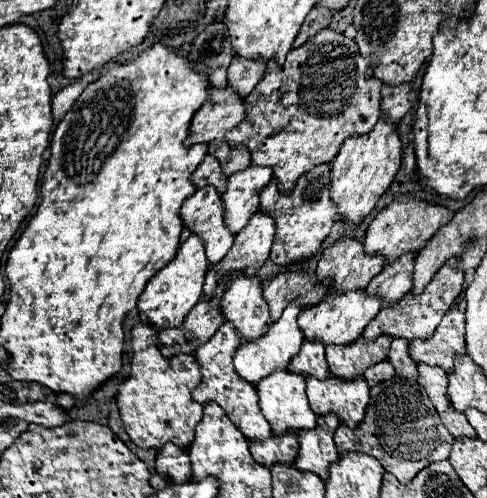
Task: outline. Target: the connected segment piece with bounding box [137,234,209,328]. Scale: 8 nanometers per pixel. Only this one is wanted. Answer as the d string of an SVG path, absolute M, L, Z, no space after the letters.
M191 234L179 246L177 256L147 282L143 294L139 296L137 310L157 328L179 326L183 322L183 318L187 316L187 312L199 302L199 298L203 294L203 282L205 282L207 270L209 270L209 262L205 256L203 240L197 234Z

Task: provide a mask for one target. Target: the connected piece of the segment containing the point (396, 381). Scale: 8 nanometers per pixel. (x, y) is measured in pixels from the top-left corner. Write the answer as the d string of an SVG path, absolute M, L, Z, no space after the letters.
M393 376L371 386L371 402L367 406L363 422L355 428L349 428L341 422L333 436L339 454L351 450L371 454L399 482L409 482L431 462L447 460L453 444L453 436L443 426L427 392L415 380L401 376Z

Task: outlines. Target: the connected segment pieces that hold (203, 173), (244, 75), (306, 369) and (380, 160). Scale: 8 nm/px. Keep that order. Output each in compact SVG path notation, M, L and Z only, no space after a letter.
M211 154L205 156L205 160L199 164L199 168L191 176L191 180L197 188L213 184L219 190L219 194L223 194L227 188L227 176L225 176L219 160L215 160L215 156L211 156Z
M235 58L229 66L229 86L237 90L237 94L247 96L257 82L265 74L265 62L261 60L251 60L251 58Z
M303 340L301 350L297 356L293 356L291 364L287 366L293 372L303 372L305 376L327 376L329 366L325 360L325 348L319 340Z
M387 118L377 120L371 132L349 136L343 142L339 154L331 162L331 200L337 204L339 216L353 224L359 224L373 210L379 196L391 186L401 166L401 148L403 144L399 138L397 124Z

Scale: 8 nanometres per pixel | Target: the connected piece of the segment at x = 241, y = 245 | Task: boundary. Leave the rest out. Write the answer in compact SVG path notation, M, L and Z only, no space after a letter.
M255 212L247 226L235 236L235 244L221 260L221 270L229 276L235 272L257 274L263 262L269 258L269 250L275 238L275 220L267 212Z

